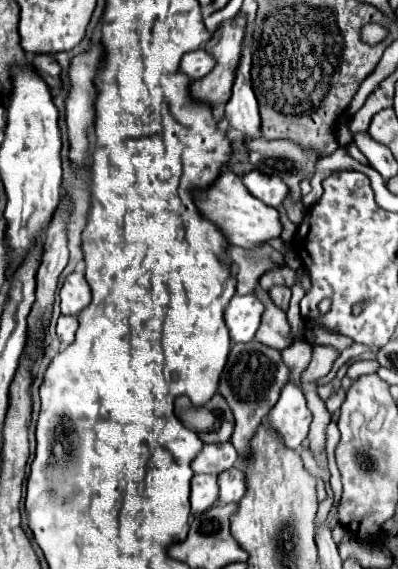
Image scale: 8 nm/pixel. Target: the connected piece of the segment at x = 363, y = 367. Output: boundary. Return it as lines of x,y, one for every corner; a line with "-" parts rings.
354,361
350,367
348,367
348,377
350,379
356,379
360,375
366,375
366,373
376,373
378,365
376,361

